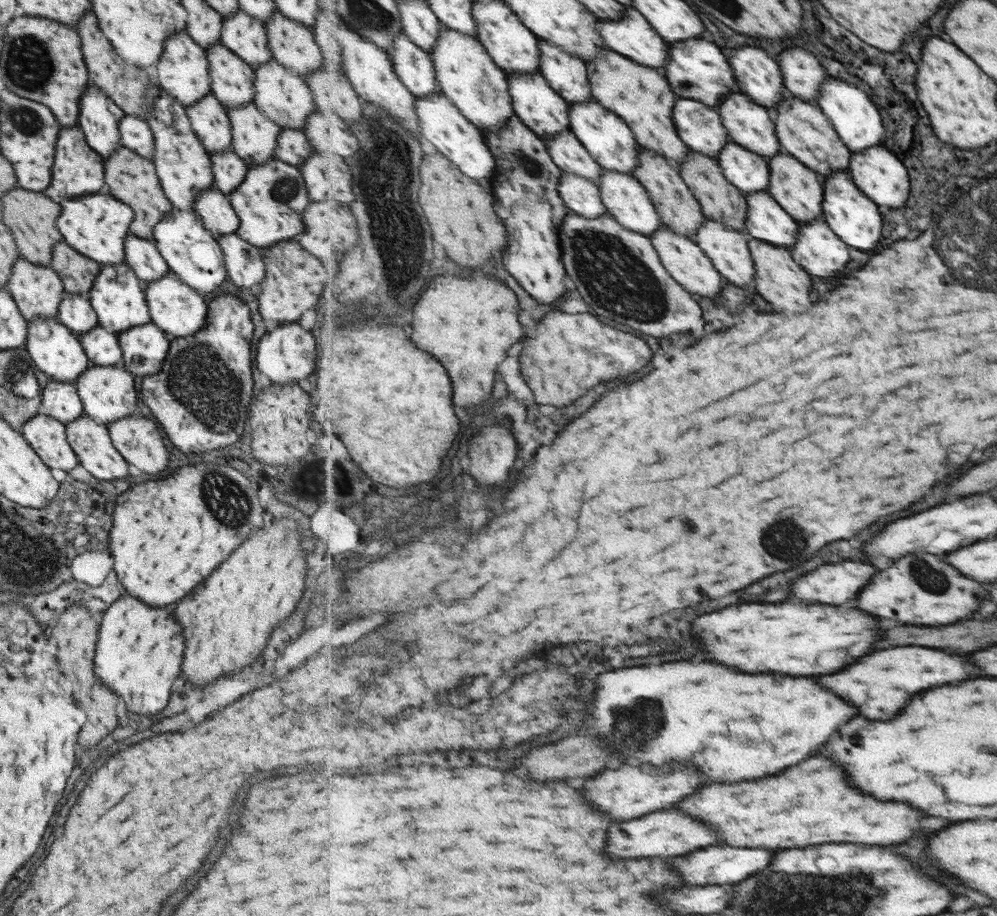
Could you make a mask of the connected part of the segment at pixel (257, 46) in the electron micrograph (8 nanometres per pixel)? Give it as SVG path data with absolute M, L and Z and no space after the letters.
M240 10L222 18L219 43L251 66L272 58L262 22Z

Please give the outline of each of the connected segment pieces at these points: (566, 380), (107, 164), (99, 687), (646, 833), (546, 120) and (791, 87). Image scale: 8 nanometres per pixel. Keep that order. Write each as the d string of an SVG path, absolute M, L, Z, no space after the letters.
M549 312L545 320L529 328L527 336L527 350L521 354L521 364L525 380L533 388L539 404L569 406L603 380L617 380L637 374L653 358L653 350L645 340L611 328L589 312Z
M121 147L107 158L102 159L102 165L104 191L113 198L117 198L119 202L124 202L133 211L133 220L128 226L129 233L142 239L152 239L153 226L173 208L159 186L152 161Z
M81 605L67 607L56 620L56 623L48 629L48 637L55 642L56 659L60 666L60 671L69 676L72 684L72 697L85 712L85 724L79 732L77 742L83 748L95 746L105 734L111 734L111 730L117 726L117 716L115 716L115 706L117 706L118 696L113 694L114 690L107 688L95 674L93 674L93 661L95 643L97 641L98 618L88 613Z
M677 810L657 812L657 814L649 814L645 818L629 820L629 822L617 822L617 826L613 826L613 830L609 830L609 854L613 854L613 858L683 856L683 854L701 850L711 844L717 844L717 832L711 826L707 826L695 818L689 818Z
M513 74L509 76L511 84L510 91L513 97L513 104L516 109L516 116L545 141L552 140L556 134L571 131L572 126L571 106L551 85L542 74Z
M791 48L781 54L780 69L788 92L793 92L792 96L799 96L808 103L819 102L829 74L813 54L803 48Z

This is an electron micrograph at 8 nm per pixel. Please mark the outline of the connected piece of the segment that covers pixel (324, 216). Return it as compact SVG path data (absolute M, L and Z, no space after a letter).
M308 202L302 212L302 221L305 232L309 234L299 234L297 242L315 258L337 258L337 252L345 254L357 243L360 243L360 227L356 215L342 202Z

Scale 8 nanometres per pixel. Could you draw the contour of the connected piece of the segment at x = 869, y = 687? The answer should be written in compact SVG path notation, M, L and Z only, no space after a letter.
M905 646L893 650L875 650L873 654L861 658L861 662L857 662L855 666L849 666L849 670L821 676L821 682L825 682L829 690L837 690L837 694L841 694L841 698L845 698L847 702L853 702L853 706L861 710L861 716L869 716L871 720L891 720L921 690L929 690L955 680L975 678L979 674L981 670L965 656L955 656L921 646Z

